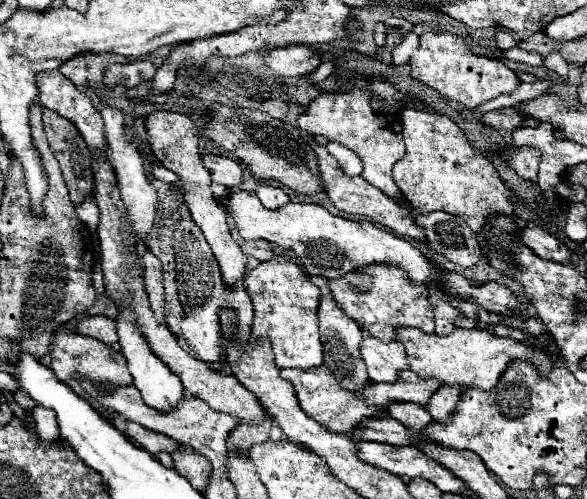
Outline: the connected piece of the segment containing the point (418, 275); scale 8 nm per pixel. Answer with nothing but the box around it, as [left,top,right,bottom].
[222,190,520,314]

